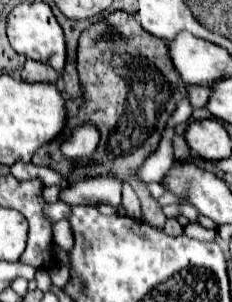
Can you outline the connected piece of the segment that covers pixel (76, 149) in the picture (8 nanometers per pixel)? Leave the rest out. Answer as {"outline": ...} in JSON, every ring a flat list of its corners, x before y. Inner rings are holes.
{"outline":[[90,124,80,126,78,130,74,130,74,134,62,144,62,154,66,158,82,158,82,156,90,156,98,144,100,136,98,130]]}

